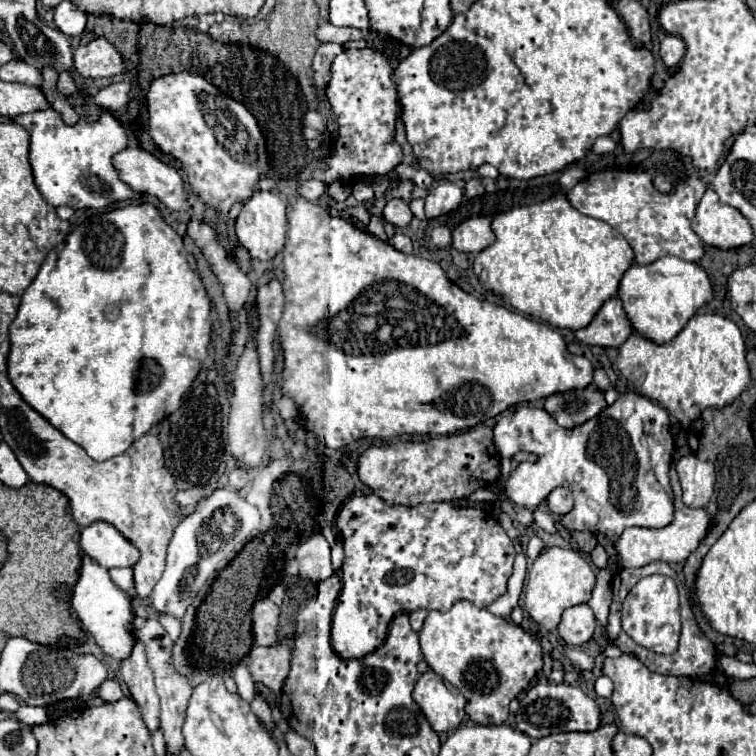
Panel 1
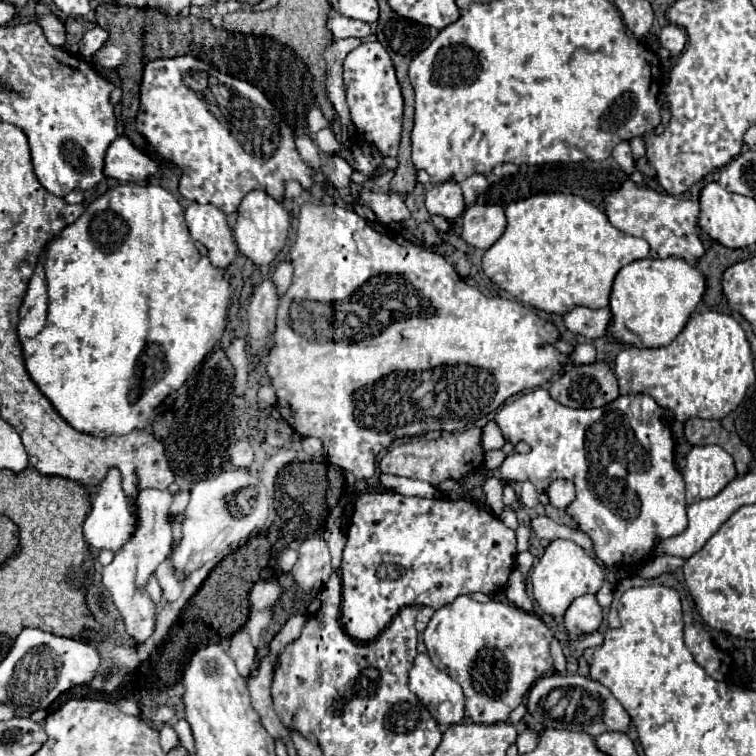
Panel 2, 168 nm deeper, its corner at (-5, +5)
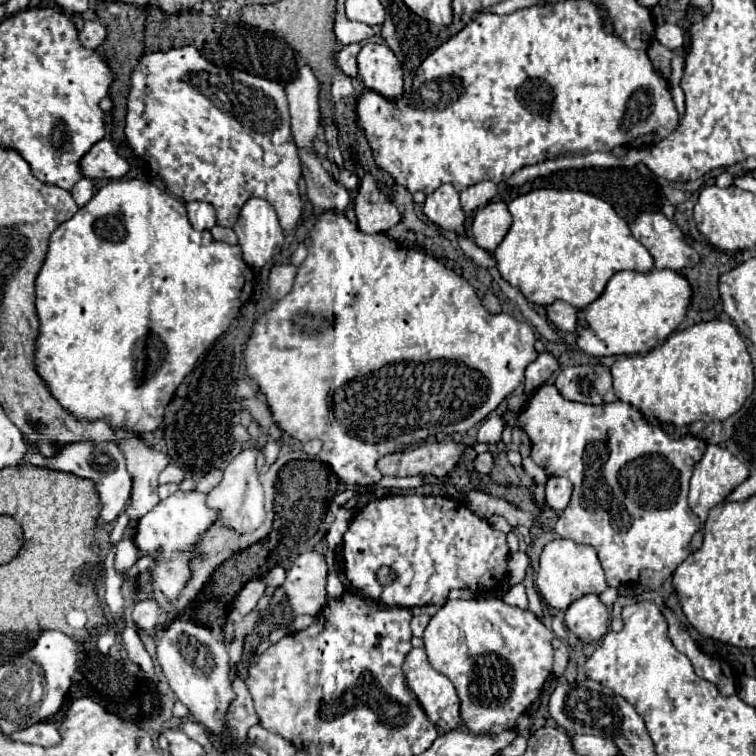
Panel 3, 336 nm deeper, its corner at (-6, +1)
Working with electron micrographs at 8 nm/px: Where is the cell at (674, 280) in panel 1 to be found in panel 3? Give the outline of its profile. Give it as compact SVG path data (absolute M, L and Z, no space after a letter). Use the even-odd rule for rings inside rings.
M623 270L613 274L605 292L579 312L577 346L589 356L647 354L661 346L685 320L691 302L691 284L675 270Z

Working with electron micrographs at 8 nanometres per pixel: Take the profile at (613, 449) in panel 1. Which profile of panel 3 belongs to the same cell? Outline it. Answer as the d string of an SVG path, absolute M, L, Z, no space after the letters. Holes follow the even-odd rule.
M553 384L539 386L525 410L519 414L505 412L503 422L511 430L521 428L531 438L531 460L541 466L547 476L565 476L571 480L571 502L553 530L561 538L593 546L609 586L617 588L623 582L639 582L647 588L659 588L689 556L689 542L701 522L687 504L687 492L691 466L695 466L707 446L703 440L693 436L673 440L659 426L649 424L637 408L621 400L599 406L565 400Z

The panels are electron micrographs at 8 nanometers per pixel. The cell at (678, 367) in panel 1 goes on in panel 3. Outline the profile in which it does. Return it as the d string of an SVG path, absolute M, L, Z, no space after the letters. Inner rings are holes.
M723 320L699 322L687 330L675 332L663 346L653 348L645 356L617 356L615 364L611 366L611 374L613 388L619 400L637 406L647 418L657 418L661 422L671 422L677 426L693 424L697 420L723 422L743 406L743 402L755 388L755 374L747 346L739 330L731 322Z

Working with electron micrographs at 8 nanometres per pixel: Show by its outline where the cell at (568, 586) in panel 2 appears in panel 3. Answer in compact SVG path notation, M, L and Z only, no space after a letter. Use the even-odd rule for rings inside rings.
M557 538L551 540L539 558L539 570L537 570L537 580L535 580L537 592L545 600L549 608L555 610L567 610L575 600L579 600L585 594L601 594L607 590L605 574L603 568L597 560L597 554L591 546L577 544L573 540Z

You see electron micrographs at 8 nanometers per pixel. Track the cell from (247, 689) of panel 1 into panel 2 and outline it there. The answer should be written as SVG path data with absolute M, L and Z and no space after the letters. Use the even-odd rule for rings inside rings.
M260 610L258 614L252 612L250 618L248 618L248 622L246 622L246 626L248 626L248 630L250 630L252 644L254 644L256 648L258 648L260 642L262 642L262 632L264 632L264 628L268 626L270 618L272 618L272 612L270 612L270 610Z

